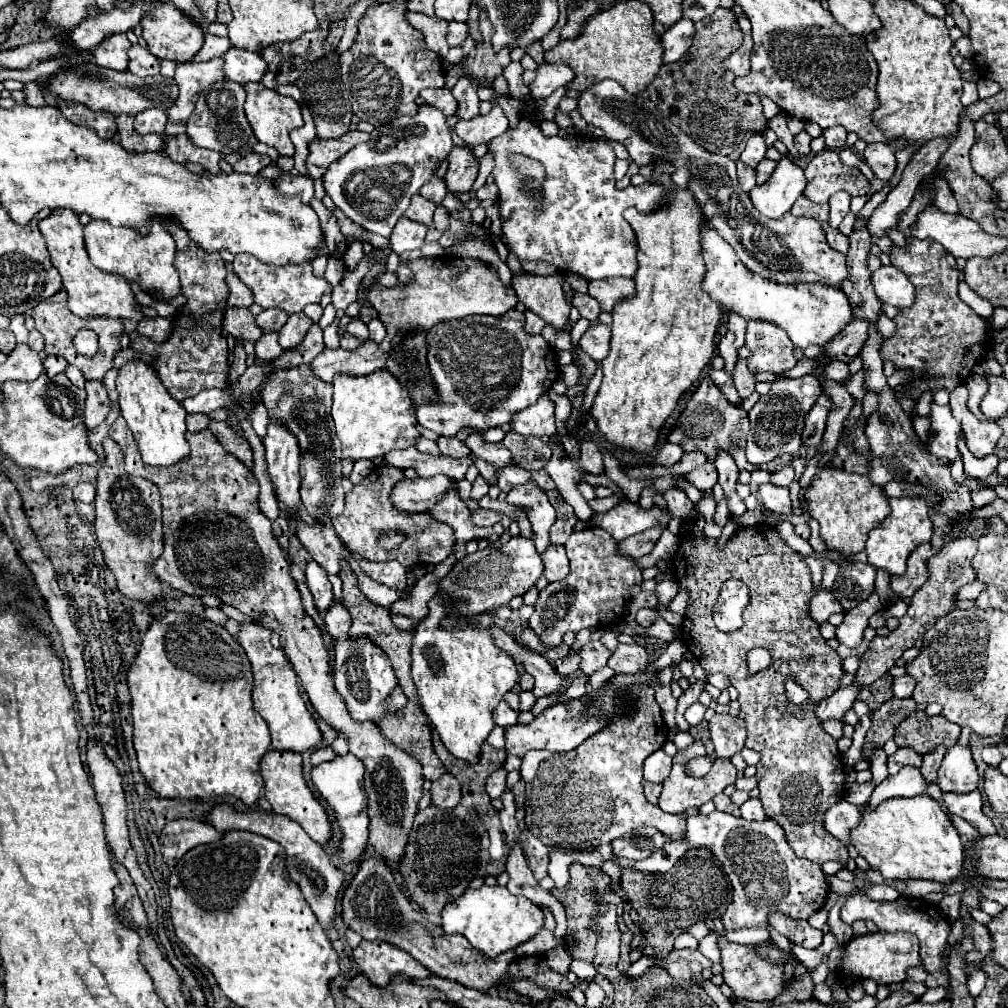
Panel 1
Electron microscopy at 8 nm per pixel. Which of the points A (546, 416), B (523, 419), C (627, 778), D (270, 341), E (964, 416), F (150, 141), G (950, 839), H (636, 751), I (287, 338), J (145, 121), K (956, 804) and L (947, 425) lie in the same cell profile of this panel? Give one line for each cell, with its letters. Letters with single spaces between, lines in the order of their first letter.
A B
C H
D
E
F
G
I
J
K
L

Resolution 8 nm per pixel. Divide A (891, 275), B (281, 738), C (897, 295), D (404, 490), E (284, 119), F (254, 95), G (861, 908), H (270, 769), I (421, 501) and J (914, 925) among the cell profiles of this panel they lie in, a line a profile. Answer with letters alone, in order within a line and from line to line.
A C
B
D I
E F
G J
H

